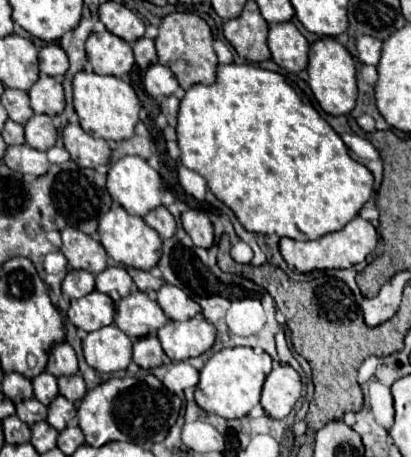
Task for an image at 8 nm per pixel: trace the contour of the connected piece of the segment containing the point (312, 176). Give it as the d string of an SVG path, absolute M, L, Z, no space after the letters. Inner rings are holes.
M231 63L231 65L219 65L217 67L217 81L213 85L193 85L185 97L181 99L179 105L179 117L177 117L177 143L181 149L181 163L191 169L197 171L199 175L205 177L211 193L223 201L239 219L239 223L251 231L251 233L261 233L261 235L273 235L277 233L279 237L291 237L297 241L309 241L309 239L319 239L327 233L339 231L343 229L357 213L359 209L369 201L371 193L373 193L373 175L367 167L363 167L361 163L353 161L349 155L349 149L345 147L345 143L341 141L341 137L329 127L329 123L317 113L315 107L305 105L299 95L295 93L295 89L291 85L285 83L283 75L267 71L259 65L253 63Z

